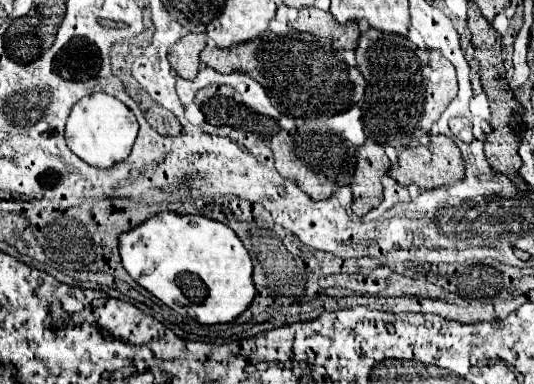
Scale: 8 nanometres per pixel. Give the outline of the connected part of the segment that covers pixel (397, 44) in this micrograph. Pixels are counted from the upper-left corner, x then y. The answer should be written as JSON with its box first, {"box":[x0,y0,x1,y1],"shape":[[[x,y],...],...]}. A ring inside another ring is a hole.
{"box":[355,28,457,146],"shape":[[[369,28],[361,34],[359,46],[355,48],[357,56],[357,68],[367,80],[367,88],[363,94],[363,130],[365,136],[379,142],[379,144],[391,144],[391,146],[407,146],[411,138],[419,138],[423,134],[431,132],[431,126],[439,120],[447,104],[457,94],[457,78],[453,64],[439,52],[439,50],[421,50],[405,36],[395,36],[387,32],[379,32],[375,28]],[[395,124],[395,142],[389,138],[387,142],[387,126]]]}

